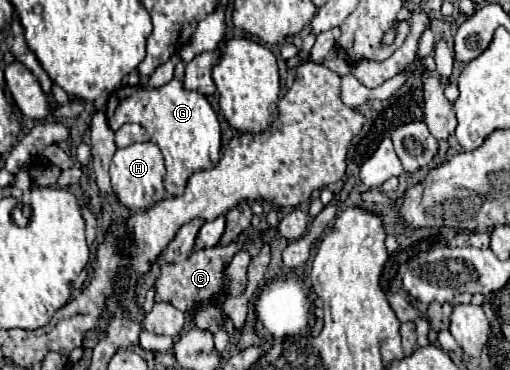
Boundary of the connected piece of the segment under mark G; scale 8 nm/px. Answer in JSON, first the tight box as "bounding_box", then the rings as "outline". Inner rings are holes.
{"bounding_box":[106,79,220,195],"outline":[[[172,79],[160,89],[120,87],[108,99],[106,119],[110,129],[120,129],[124,123],[140,123],[150,139],[160,147],[166,161],[164,187],[168,195],[184,193],[186,181],[200,169],[210,169],[220,161],[220,123],[208,99],[196,91],[186,91],[182,81]]]}

